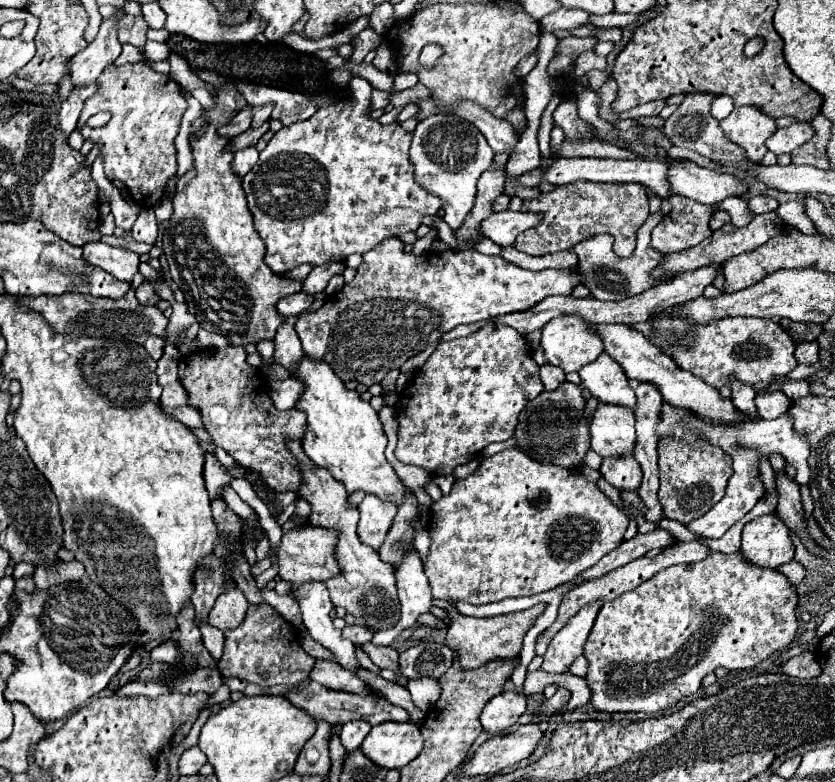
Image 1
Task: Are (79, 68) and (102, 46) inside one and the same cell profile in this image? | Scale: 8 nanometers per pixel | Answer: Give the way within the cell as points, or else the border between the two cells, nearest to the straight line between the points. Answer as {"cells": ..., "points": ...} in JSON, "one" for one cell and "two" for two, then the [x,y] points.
{"cells":"one","points":[[84,68]]}

